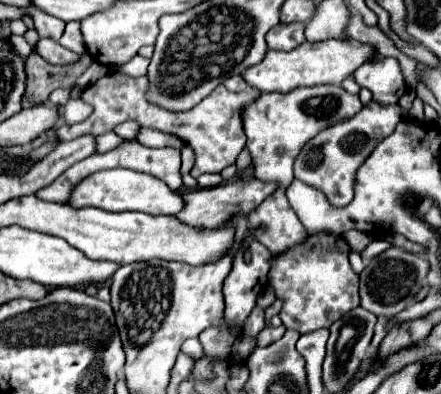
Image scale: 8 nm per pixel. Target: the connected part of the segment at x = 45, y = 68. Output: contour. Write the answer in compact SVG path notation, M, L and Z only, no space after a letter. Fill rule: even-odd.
M28 30L24 34L26 42L32 46L32 54L26 58L26 92L24 92L24 104L36 106L48 102L48 96L56 88L72 88L76 78L92 64L92 58L86 54L80 58L78 64L68 64L68 66L50 66L42 56L36 54L34 46L38 40L36 30Z

